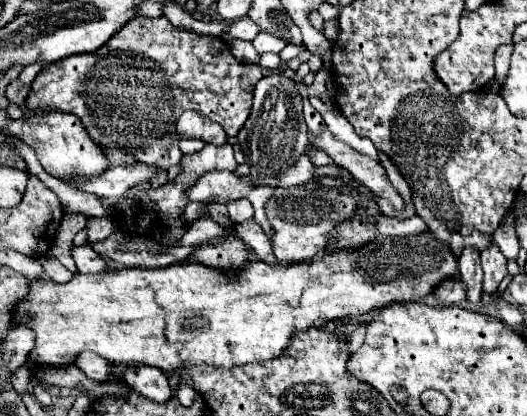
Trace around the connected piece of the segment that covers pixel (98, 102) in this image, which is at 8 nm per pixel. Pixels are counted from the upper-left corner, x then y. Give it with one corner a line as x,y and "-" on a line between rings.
138,16
118,34
114,34
114,38
110,38
102,50
96,50
94,54
74,54
70,58
62,58
62,62
48,64
46,70
34,78
26,104
34,110
62,110
76,114
82,120
88,136
98,146
126,150
126,154
132,154
140,162
170,168
182,158
178,148
180,136
176,132
180,114
186,110
196,110
220,124
228,136
236,136
250,114
254,86
262,76
266,76
264,68
236,60
230,44
220,38
176,28
166,16

